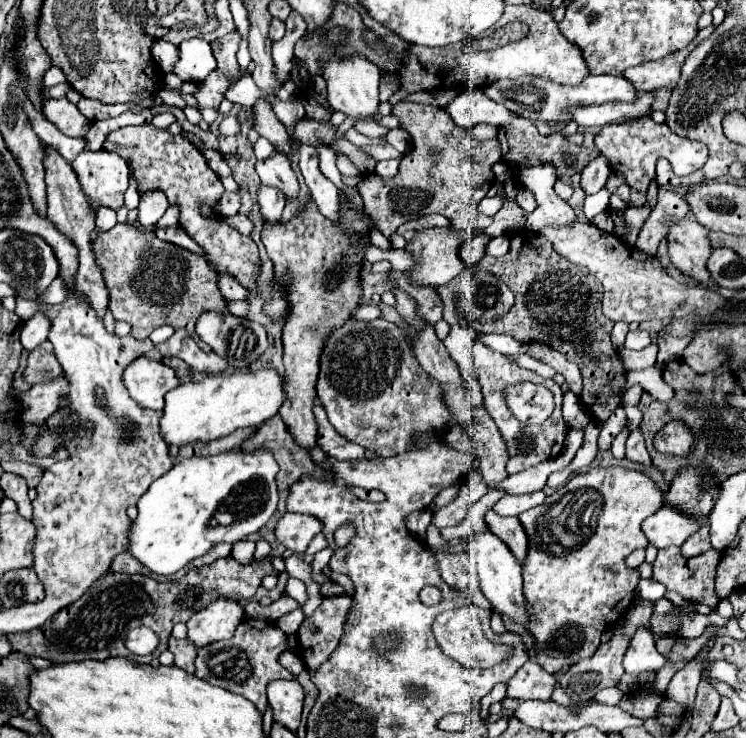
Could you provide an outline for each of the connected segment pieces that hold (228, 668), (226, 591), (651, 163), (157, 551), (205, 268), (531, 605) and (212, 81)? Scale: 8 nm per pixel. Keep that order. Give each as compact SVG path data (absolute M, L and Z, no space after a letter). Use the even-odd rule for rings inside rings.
M242 621L236 629L236 635L228 641L216 641L208 647L200 647L196 655L196 677L228 689L232 693L238 693L252 701L260 713L266 711L268 699L266 699L266 685L274 679L292 679L294 675L280 665L280 655L284 651L290 651L288 637L276 627L274 621Z
M232 557L214 561L212 565L190 569L180 581L154 581L148 575L126 575L126 573L106 573L72 605L58 611L44 627L32 629L28 633L10 635L14 651L26 653L28 657L44 657L52 663L72 663L86 659L110 659L122 657L122 639L128 631L136 627L148 627L158 633L160 647L158 653L168 649L168 639L176 623L186 623L196 611L204 609L220 597L234 601L248 599L256 593L266 575L280 575L270 561L240 565Z
M640 117L634 121L626 121L626 123L606 125L596 135L594 143L600 149L600 153L610 161L612 171L622 173L626 177L626 183L640 191L646 191L646 187L654 179L658 157L666 157L678 176L684 176L693 172L694 169L700 169L708 161L708 149L704 145L698 145L692 139L684 139L684 137L672 133L666 123L662 123L662 125L654 123L652 117Z
M232 449L210 457L192 455L182 459L164 477L156 479L138 501L138 517L130 531L130 553L150 571L170 575L188 565L192 559L208 553L216 543L234 543L252 533L258 533L276 511L276 473L278 463L268 449L256 449L252 453Z
M118 223L98 233L94 251L110 289L110 311L116 321L132 325L130 335L136 339L150 337L160 325L186 329L190 337L198 337L194 325L202 311L226 311L224 297L216 285L214 267L204 257L158 239L150 229Z
M590 467L556 489L542 505L518 515L530 539L528 559L522 567L524 597L530 611L528 631L538 641L538 663L548 673L560 673L562 669L570 669L574 661L590 657L598 649L602 633L628 613L640 577L624 565L624 557L634 549L648 547L648 539L640 525L664 503L660 485L642 471L626 467Z
M214 69L202 83L198 93L194 95L198 99L200 107L218 107L220 101L226 97L226 93L236 83L228 83L228 75L224 75L220 69Z

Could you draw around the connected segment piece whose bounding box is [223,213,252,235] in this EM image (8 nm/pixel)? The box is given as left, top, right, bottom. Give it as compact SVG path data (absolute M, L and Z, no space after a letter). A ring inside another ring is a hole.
M238 213L223 220L224 223L228 223L230 227L238 229L240 233L244 233L244 235L250 235L250 229L252 229L252 221L246 215Z

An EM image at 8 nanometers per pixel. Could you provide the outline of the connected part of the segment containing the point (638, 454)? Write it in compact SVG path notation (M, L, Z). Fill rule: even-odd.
M640 427L634 429L626 441L626 457L632 461L638 461L638 463L650 463L650 455L646 451L644 435L642 435Z

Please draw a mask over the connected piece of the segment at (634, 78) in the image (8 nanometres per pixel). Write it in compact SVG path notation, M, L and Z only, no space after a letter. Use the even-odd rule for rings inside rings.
M706 27L698 31L698 37L694 39L694 43L690 43L688 47L676 51L674 55L670 55L668 59L660 59L660 61L650 61L650 63L642 63L638 67L632 67L628 71L624 71L624 77L632 81L632 85L638 91L656 91L662 87L668 87L670 91L676 89L680 75L682 75L682 65L686 61L686 57L690 55L690 51L700 45L700 41L704 41L706 37L712 35L716 27Z

